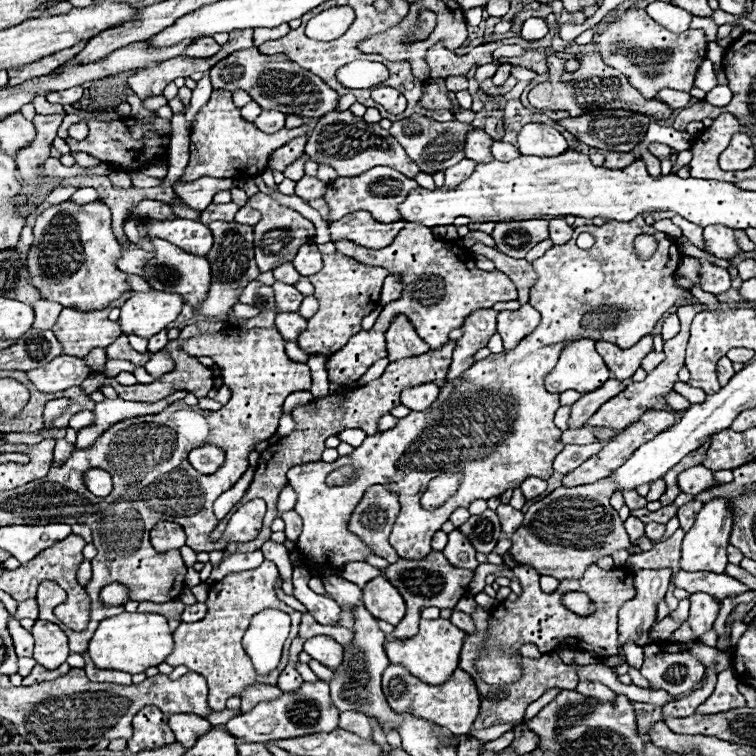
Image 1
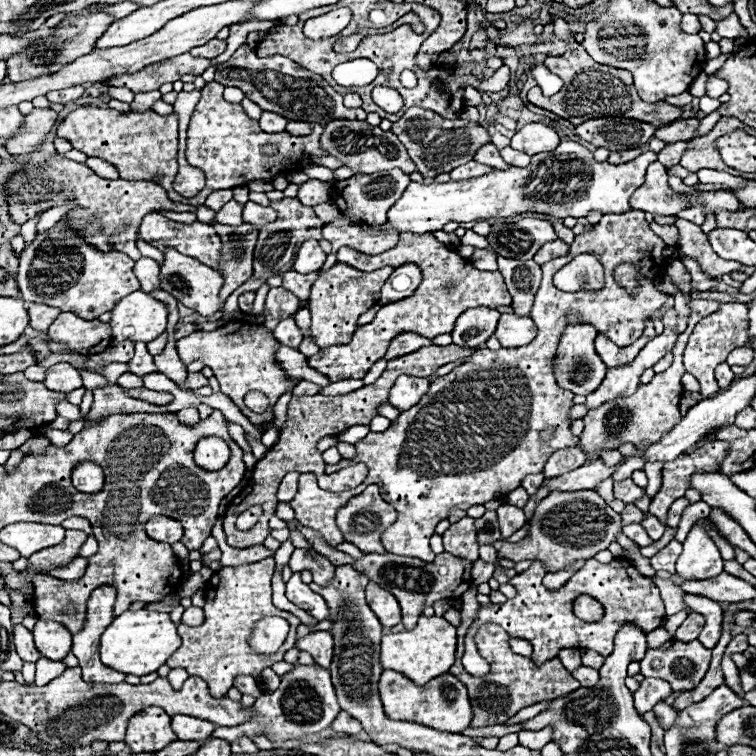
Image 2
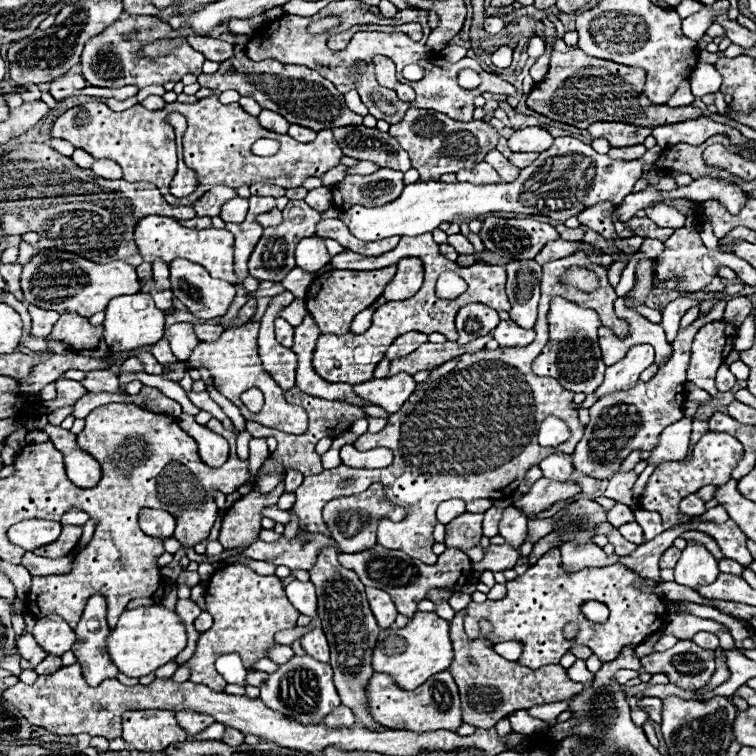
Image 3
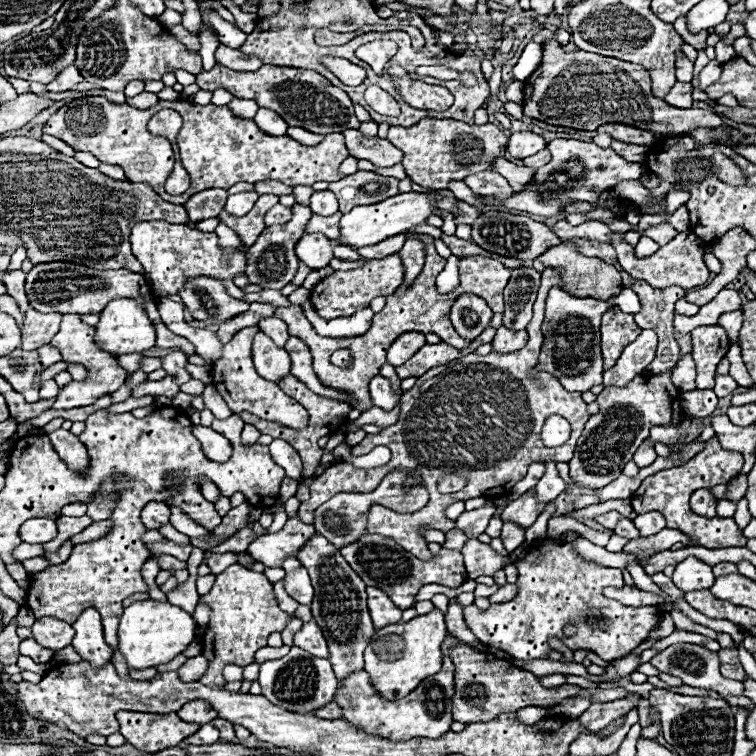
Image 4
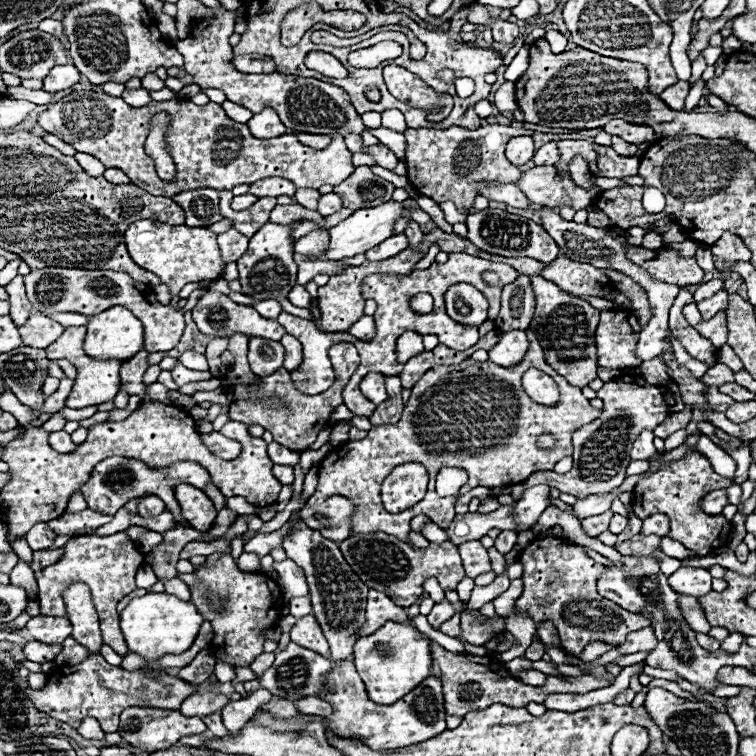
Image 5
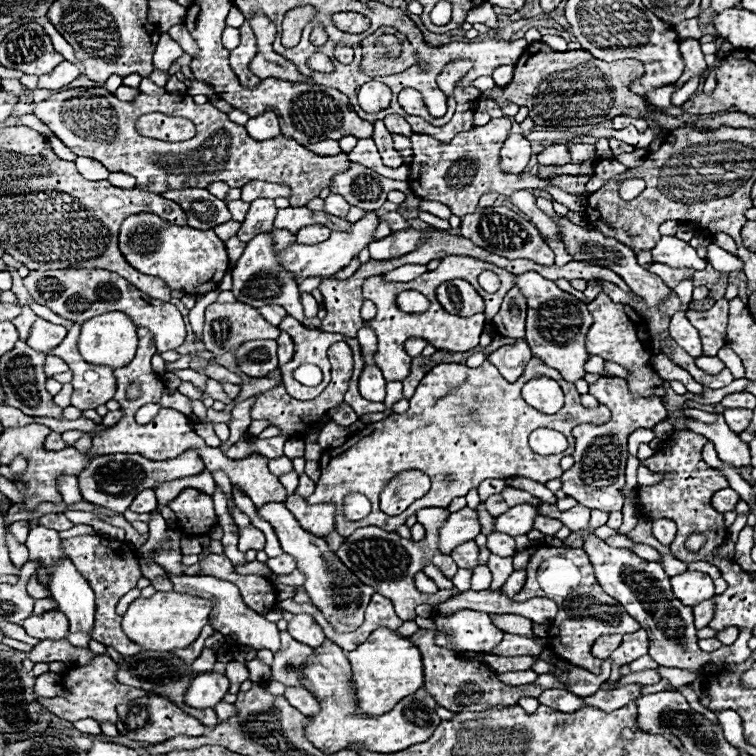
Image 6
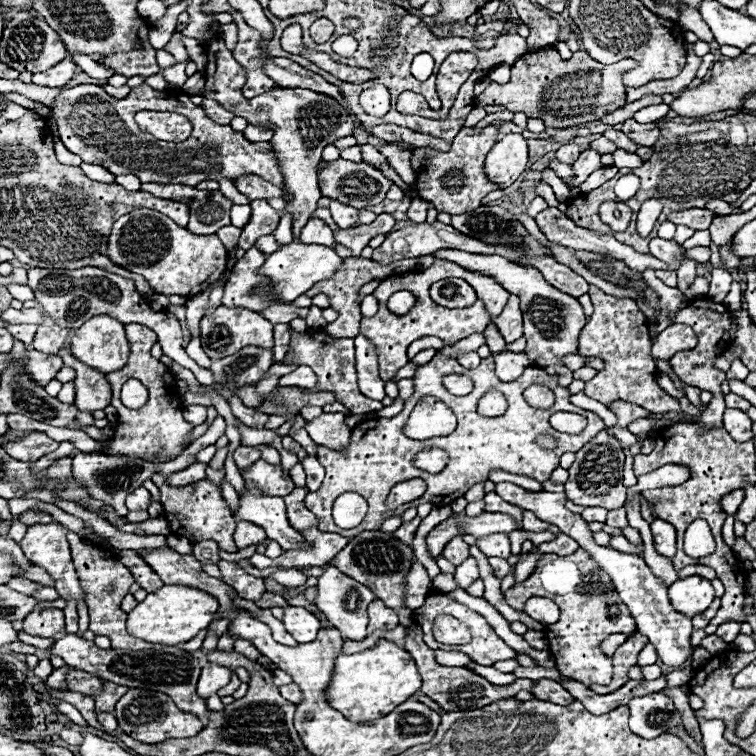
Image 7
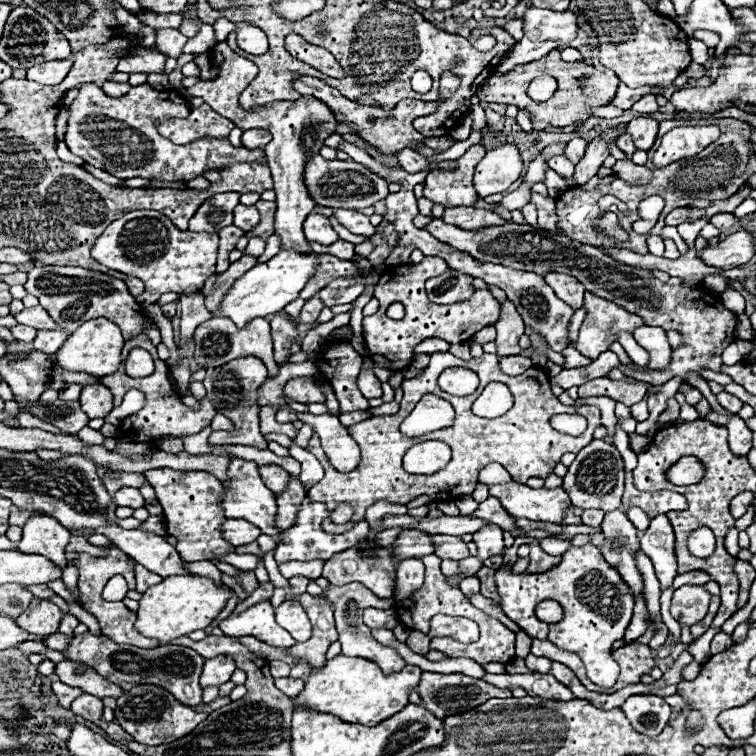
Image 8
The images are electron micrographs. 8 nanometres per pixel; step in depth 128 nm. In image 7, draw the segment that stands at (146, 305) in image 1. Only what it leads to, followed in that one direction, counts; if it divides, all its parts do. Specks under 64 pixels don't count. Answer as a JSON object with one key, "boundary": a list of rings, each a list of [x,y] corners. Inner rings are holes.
{"boundary":[[[94,316],[70,338],[72,354],[104,374],[122,368],[130,358],[124,324],[112,316]]]}

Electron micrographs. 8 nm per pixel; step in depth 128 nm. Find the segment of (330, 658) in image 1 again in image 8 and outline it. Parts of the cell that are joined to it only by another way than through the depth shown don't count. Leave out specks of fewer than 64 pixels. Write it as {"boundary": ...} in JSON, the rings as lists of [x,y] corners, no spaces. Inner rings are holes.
{"boundary":[[[284,600],[276,608],[276,622],[286,628],[296,642],[306,642],[312,636],[312,624],[298,600]]]}

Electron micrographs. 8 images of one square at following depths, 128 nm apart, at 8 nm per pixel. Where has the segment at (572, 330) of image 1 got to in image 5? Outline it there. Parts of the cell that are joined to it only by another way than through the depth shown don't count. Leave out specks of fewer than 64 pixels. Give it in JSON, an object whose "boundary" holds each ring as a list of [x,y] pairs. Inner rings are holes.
{"boundary":[[[528,328],[526,334],[530,340],[530,348],[524,354],[524,360],[512,368],[502,368],[490,360],[474,362],[472,358],[468,358],[462,364],[438,366],[426,372],[414,384],[412,396],[408,398],[398,424],[372,426],[364,440],[342,444],[320,462],[318,488],[306,504],[322,504],[322,500],[334,494],[350,496],[358,504],[352,518],[352,532],[384,532],[414,546],[412,542],[408,542],[410,520],[414,516],[426,514],[440,528],[448,528],[454,520],[456,496],[440,498],[434,492],[434,478],[440,468],[452,466],[466,470],[470,480],[460,490],[460,494],[466,494],[476,486],[514,486],[518,482],[524,482],[530,474],[538,470],[552,470],[558,460],[572,456],[572,432],[596,420],[600,416],[600,410],[592,408],[578,388],[566,384],[566,380],[562,380],[544,362],[544,354],[534,336],[534,330]],[[528,368],[538,368],[554,378],[560,390],[560,400],[556,402],[556,406],[536,404],[522,390],[522,374]],[[542,434],[554,434],[556,446],[550,450],[538,448],[538,438]],[[404,462],[420,462],[426,466],[430,476],[428,496],[420,500],[414,508],[408,508],[400,514],[390,514],[384,510],[382,504],[378,504],[380,484],[392,468]]]}

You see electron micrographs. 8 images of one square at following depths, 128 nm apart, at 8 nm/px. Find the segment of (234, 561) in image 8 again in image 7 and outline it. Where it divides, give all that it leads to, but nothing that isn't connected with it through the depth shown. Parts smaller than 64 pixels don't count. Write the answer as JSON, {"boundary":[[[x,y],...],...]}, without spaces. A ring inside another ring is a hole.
{"boundary":[[[310,528],[302,532],[306,540],[310,540],[312,550],[310,552],[282,552],[280,556],[267,560],[265,557],[258,557],[258,553],[248,558],[248,562],[258,569],[269,566],[278,568],[298,568],[298,566],[322,566],[328,564],[350,540],[336,534],[336,532],[322,532],[318,528]]]}

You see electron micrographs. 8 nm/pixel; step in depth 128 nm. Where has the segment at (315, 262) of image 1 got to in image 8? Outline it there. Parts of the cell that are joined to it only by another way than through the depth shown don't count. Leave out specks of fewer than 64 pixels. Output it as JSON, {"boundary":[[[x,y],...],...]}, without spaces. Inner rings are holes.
{"boundary":[[[312,212],[304,222],[304,234],[308,242],[318,242],[322,246],[330,246],[338,240],[338,234],[332,230],[330,220],[322,214]]]}

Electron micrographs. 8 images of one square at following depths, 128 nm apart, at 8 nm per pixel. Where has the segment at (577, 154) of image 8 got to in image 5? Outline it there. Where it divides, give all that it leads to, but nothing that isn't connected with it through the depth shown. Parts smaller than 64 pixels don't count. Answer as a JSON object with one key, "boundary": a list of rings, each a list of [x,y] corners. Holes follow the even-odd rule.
{"boundary":[[[548,142],[542,148],[538,148],[534,158],[532,158],[532,162],[534,164],[552,164],[554,166],[558,162],[558,148],[556,148],[556,144]]]}

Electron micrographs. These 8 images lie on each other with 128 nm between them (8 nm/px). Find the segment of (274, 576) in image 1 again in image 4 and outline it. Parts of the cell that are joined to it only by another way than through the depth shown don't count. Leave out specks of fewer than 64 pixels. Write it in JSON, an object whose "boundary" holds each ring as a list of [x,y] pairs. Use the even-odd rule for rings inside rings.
{"boundary":[[[232,564],[224,572],[220,572],[216,576],[212,590],[200,596],[200,600],[212,608],[212,616],[210,616],[210,622],[204,634],[204,646],[202,646],[202,656],[208,660],[208,670],[198,682],[206,686],[216,684],[214,688],[224,686],[222,668],[226,664],[230,662],[238,666],[252,664],[254,652],[266,646],[266,638],[272,632],[284,630],[286,624],[294,618],[294,614],[286,614],[284,610],[280,610],[268,578],[240,564]]]}

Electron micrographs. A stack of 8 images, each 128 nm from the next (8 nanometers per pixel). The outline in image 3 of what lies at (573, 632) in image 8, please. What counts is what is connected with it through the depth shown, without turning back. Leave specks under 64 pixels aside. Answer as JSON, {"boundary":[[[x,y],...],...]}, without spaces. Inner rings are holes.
{"boundary":[[[552,548],[522,576],[516,576],[514,580],[508,582],[506,598],[486,600],[482,604],[470,602],[466,608],[468,614],[464,618],[464,628],[468,638],[470,640],[478,638],[478,630],[480,630],[478,622],[488,620],[494,628],[490,640],[522,642],[524,652],[518,662],[536,670],[546,664],[558,664],[572,644],[588,646],[602,662],[610,662],[618,656],[618,652],[622,652],[626,644],[638,646],[644,638],[661,629],[667,613],[665,602],[652,592],[642,592],[634,588],[635,581],[656,586],[657,583],[653,580],[640,577],[634,570],[618,562],[602,568],[582,568],[580,572],[574,574],[562,572],[560,564],[562,564],[560,550]],[[588,600],[598,600],[610,608],[610,618],[604,624],[590,622],[582,616],[580,606]],[[568,622],[580,626],[574,640],[564,638],[564,626]]]}

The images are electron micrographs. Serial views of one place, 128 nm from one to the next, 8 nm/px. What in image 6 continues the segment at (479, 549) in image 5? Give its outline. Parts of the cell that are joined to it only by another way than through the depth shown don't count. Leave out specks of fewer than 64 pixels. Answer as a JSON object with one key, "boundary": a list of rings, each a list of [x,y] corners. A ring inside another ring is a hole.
{"boundary":[[[476,542],[460,544],[458,548],[454,548],[450,552],[450,556],[454,556],[454,562],[458,564],[458,568],[476,568],[478,566],[478,546],[476,546]]]}

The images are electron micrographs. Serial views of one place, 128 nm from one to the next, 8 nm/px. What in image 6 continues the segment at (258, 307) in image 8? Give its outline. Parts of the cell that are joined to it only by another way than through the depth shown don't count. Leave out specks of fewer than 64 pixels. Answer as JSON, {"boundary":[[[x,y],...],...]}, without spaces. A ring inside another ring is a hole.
{"boundary":[[[368,212],[362,220],[354,222],[350,226],[350,230],[346,232],[338,232],[334,230],[330,234],[328,240],[324,240],[322,244],[314,244],[314,246],[304,246],[304,244],[292,244],[290,248],[286,248],[284,252],[280,252],[278,256],[282,256],[282,266],[288,272],[294,272],[296,280],[304,280],[308,276],[320,276],[320,278],[330,278],[334,276],[340,268],[348,266],[348,262],[360,254],[372,240],[374,240],[374,232],[378,228],[378,214],[376,212]]]}

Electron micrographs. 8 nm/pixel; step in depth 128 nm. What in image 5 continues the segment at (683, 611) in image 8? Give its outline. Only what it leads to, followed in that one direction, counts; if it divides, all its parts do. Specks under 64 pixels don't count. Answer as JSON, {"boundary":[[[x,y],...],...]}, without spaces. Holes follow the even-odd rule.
{"boundary":[[[682,566],[678,568],[670,578],[668,584],[682,594],[688,596],[704,596],[706,592],[710,592],[710,584],[712,584],[712,576],[706,568],[692,568],[692,566]]]}

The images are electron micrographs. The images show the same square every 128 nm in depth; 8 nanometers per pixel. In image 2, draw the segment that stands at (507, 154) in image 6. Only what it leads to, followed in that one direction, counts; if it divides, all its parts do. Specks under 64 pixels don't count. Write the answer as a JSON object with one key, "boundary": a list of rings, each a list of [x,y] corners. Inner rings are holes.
{"boundary":[[[530,122],[512,136],[512,148],[528,152],[530,156],[540,152],[552,152],[560,144],[560,136],[554,128],[544,126],[542,122]]]}

